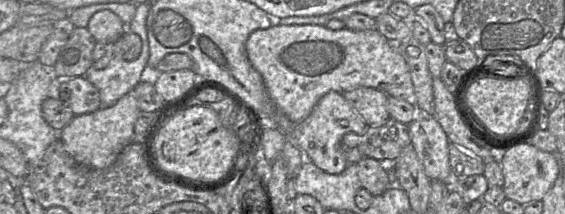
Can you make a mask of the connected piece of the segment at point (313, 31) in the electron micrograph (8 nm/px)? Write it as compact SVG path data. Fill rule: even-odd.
M281 25L253 31L245 44L251 65L261 74L277 109L291 122L300 123L329 91L344 93L359 87L380 90L417 105L410 68L393 44L377 29L331 30L320 25Z

